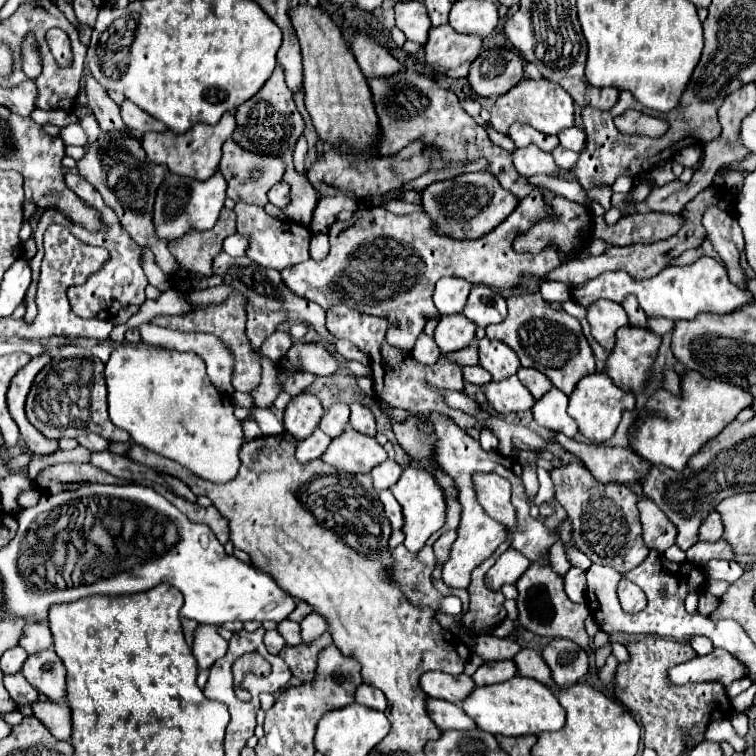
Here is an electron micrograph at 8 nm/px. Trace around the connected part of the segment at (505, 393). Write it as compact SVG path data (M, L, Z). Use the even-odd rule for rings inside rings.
M517 376L485 384L483 394L487 396L491 408L501 416L507 416L511 412L531 410L535 404L535 398L531 396L531 392L525 390L525 386L517 380Z

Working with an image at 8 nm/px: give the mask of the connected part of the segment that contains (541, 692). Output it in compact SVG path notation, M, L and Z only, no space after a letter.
M513 676L507 682L491 684L483 688L475 688L465 700L463 710L477 722L477 726L491 734L503 736L525 736L525 734L541 734L547 730L559 730L565 724L565 710L557 702L555 692L549 686L533 678Z

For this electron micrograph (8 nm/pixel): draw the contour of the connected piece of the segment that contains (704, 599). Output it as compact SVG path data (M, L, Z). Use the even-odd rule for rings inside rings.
M701 592L699 594L699 612L703 616L709 616L717 606L719 606L719 598L717 596L713 596L709 592Z

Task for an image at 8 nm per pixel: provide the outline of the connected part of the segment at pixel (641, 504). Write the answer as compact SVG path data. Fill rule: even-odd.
M641 498L637 502L637 508L641 512L643 540L647 548L657 548L659 552L665 552L671 544L675 544L677 530L655 502Z

